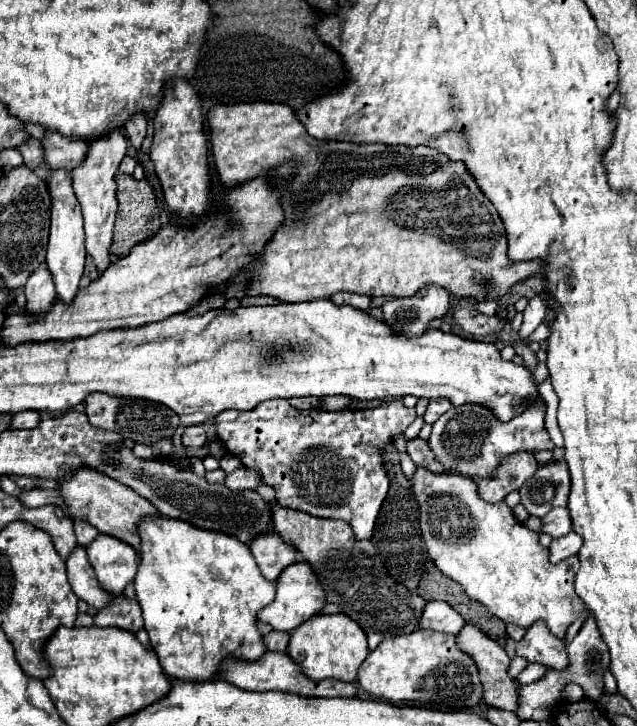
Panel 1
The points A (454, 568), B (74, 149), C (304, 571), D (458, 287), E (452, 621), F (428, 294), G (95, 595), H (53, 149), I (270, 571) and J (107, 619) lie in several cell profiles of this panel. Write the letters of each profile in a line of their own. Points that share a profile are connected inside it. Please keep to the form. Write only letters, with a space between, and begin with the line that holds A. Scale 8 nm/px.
A
B H
C
D
E
F
G
I
J

